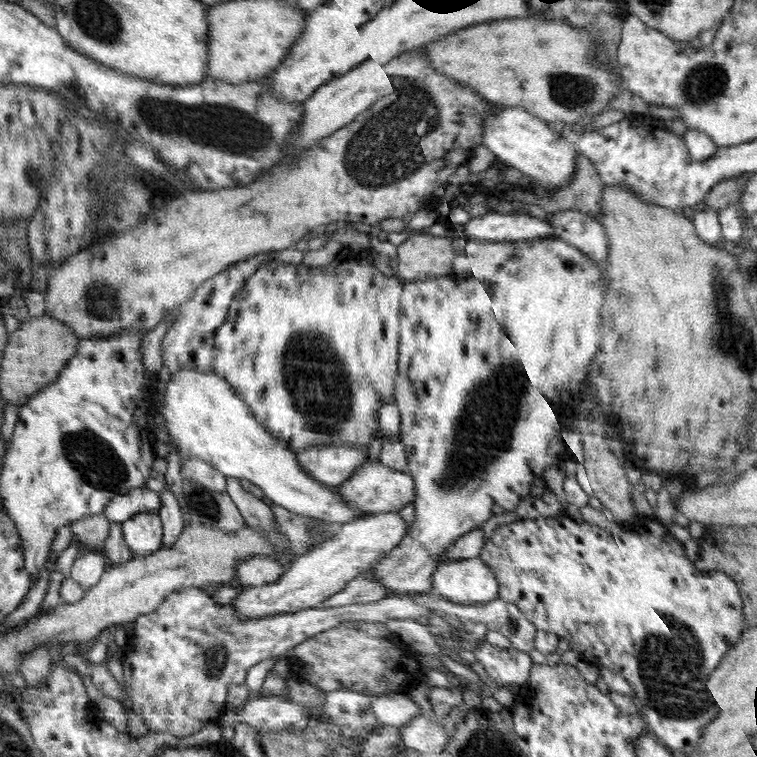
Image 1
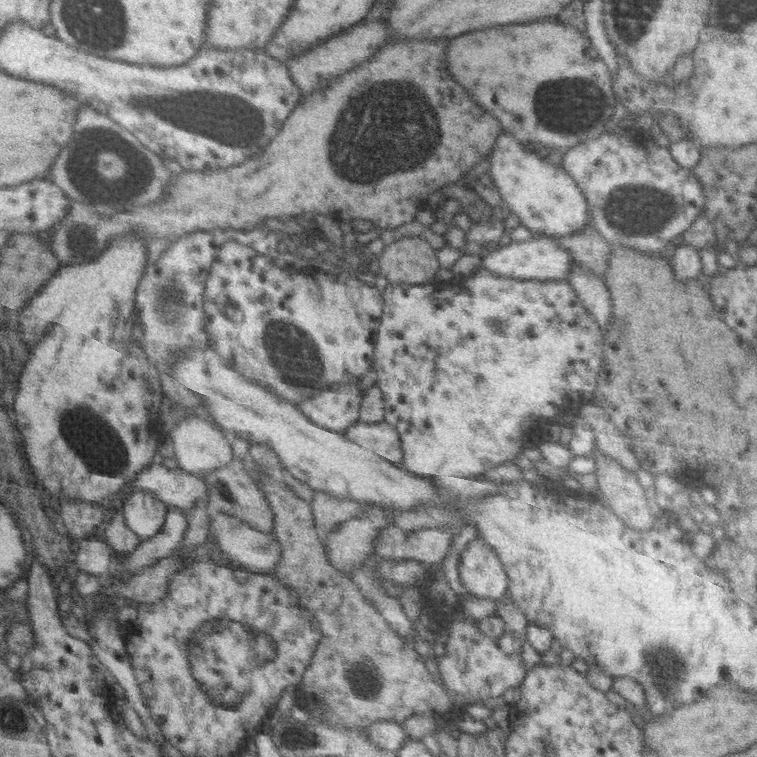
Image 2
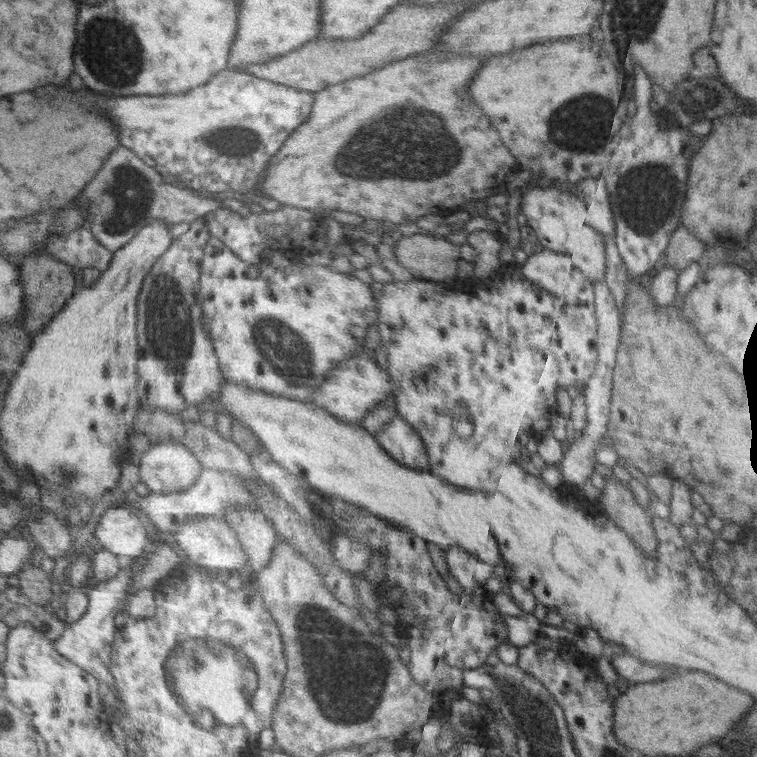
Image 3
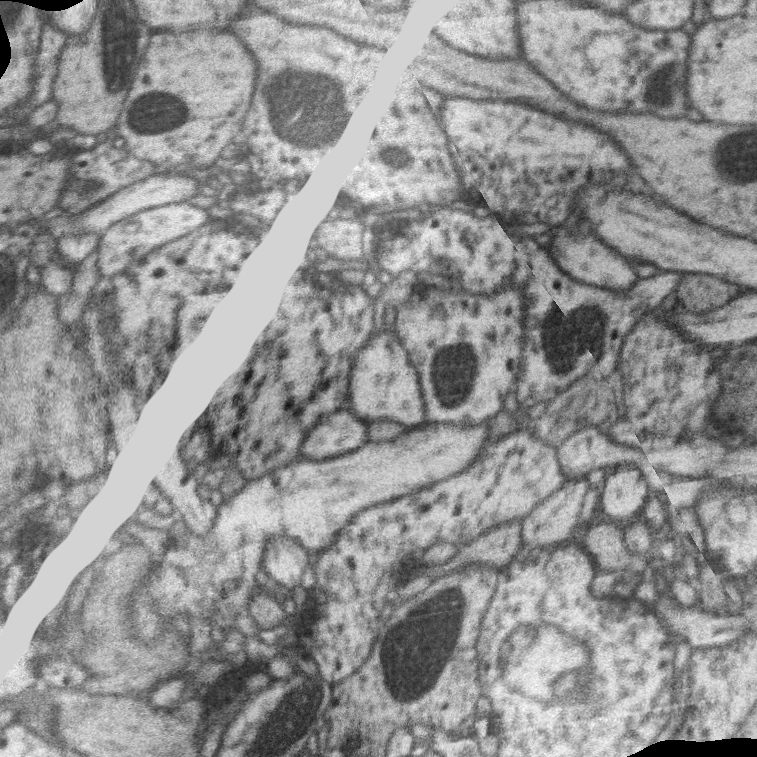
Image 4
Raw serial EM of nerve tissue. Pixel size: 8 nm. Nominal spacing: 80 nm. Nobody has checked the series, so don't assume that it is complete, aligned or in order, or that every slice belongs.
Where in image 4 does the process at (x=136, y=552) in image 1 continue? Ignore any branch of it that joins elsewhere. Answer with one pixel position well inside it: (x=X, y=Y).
(x=625, y=492)

